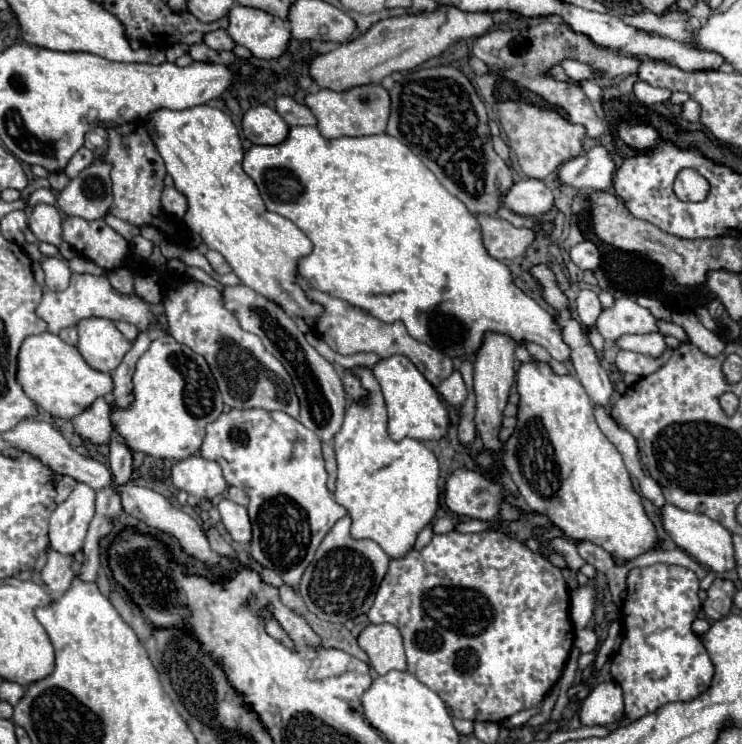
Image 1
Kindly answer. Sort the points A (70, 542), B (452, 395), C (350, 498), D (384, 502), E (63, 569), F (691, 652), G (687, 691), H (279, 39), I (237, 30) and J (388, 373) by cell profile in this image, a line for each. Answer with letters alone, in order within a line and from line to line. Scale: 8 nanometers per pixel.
A
B
C D
E
F G
H I
J

